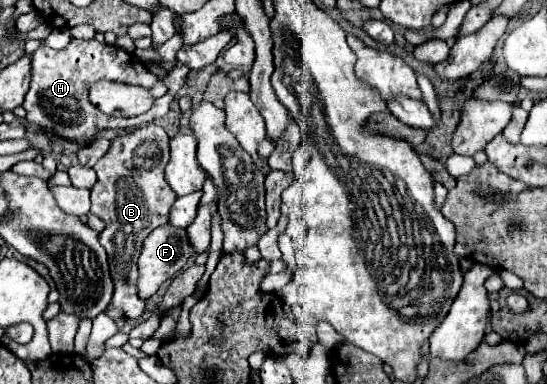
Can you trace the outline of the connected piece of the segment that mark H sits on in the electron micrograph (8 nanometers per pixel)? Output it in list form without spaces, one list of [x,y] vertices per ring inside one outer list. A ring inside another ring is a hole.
[[[71,39],[71,43],[57,51],[51,49],[47,45],[41,45],[35,53],[33,53],[33,79],[31,79],[31,89],[25,95],[23,107],[27,109],[27,121],[45,129],[53,129],[55,133],[59,133],[65,139],[73,139],[73,141],[87,141],[91,139],[99,129],[105,127],[137,127],[141,123],[149,123],[155,119],[161,119],[167,111],[171,101],[175,101],[177,91],[185,85],[187,77],[189,77],[189,67],[183,63],[177,63],[165,77],[157,77],[153,75],[139,59],[135,59],[133,55],[129,55],[127,51],[123,51],[117,45],[105,45],[99,43],[95,39]],[[97,81],[119,81],[119,83],[129,83],[129,85],[141,85],[141,87],[153,87],[159,81],[177,81],[173,83],[173,87],[169,87],[167,83],[167,93],[157,99],[157,103],[143,115],[137,117],[125,117],[125,119],[115,119],[109,117],[105,113],[99,113],[99,109],[87,99],[89,93],[89,85],[97,83]]]

